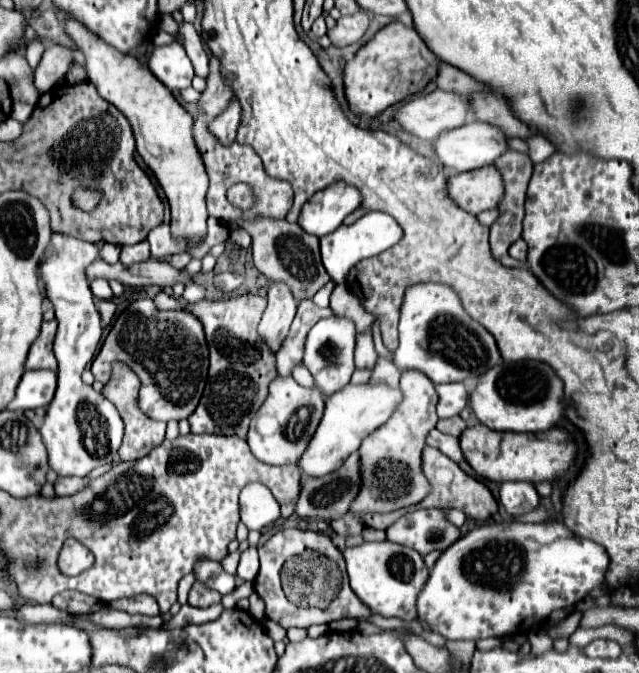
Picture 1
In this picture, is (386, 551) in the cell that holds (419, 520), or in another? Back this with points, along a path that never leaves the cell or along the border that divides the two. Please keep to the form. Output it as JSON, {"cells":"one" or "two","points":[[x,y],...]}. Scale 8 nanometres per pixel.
{"cells":"two","points":[[387,540],[411,547],[423,557]]}

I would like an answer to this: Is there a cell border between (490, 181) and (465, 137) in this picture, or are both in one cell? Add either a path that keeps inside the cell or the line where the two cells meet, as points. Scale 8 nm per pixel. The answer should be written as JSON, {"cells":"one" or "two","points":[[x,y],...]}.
{"cells":"two","points":[[449,174],[470,172],[471,170],[486,168],[495,165]]}

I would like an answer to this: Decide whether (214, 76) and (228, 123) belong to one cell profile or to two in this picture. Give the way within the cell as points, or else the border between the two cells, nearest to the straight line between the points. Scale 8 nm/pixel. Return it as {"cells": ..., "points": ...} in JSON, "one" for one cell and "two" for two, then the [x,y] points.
{"cells":"two","points":[[209,120],[215,119],[223,110],[226,110],[234,95]]}

